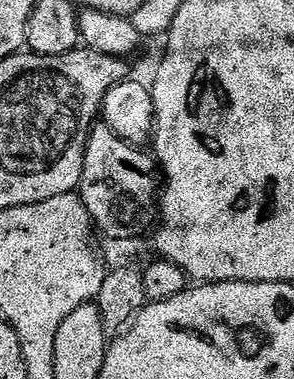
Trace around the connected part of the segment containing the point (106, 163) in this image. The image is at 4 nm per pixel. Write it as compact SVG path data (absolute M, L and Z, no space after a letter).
M99 122L85 146L85 162L77 194L89 210L92 225L115 240L131 240L157 220L157 184L147 177L147 160L140 149L129 146L109 125Z

